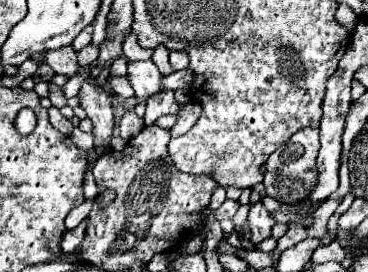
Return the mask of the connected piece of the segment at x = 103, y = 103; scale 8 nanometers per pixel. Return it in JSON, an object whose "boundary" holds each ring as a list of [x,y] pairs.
{"boundary":[[[88,81],[84,83],[78,97],[80,97],[80,105],[84,107],[84,111],[88,113],[88,119],[94,125],[94,129],[92,129],[94,139],[96,139],[94,151],[96,151],[96,157],[100,159],[102,155],[106,155],[110,151],[110,139],[112,139],[112,131],[114,131],[112,97],[110,97],[110,93],[96,89]]]}

